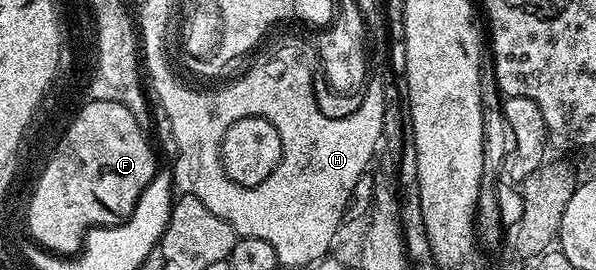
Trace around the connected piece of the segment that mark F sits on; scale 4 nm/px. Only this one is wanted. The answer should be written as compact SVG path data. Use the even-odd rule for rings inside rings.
M120 102L83 103L78 109L76 119L73 131L70 131L70 136L66 136L57 159L54 159L42 180L31 213L34 232L62 254L77 253L90 229L109 228L112 224L124 223L156 171L154 152L146 141L147 133L138 125L136 118L132 118L132 113L120 106Z

